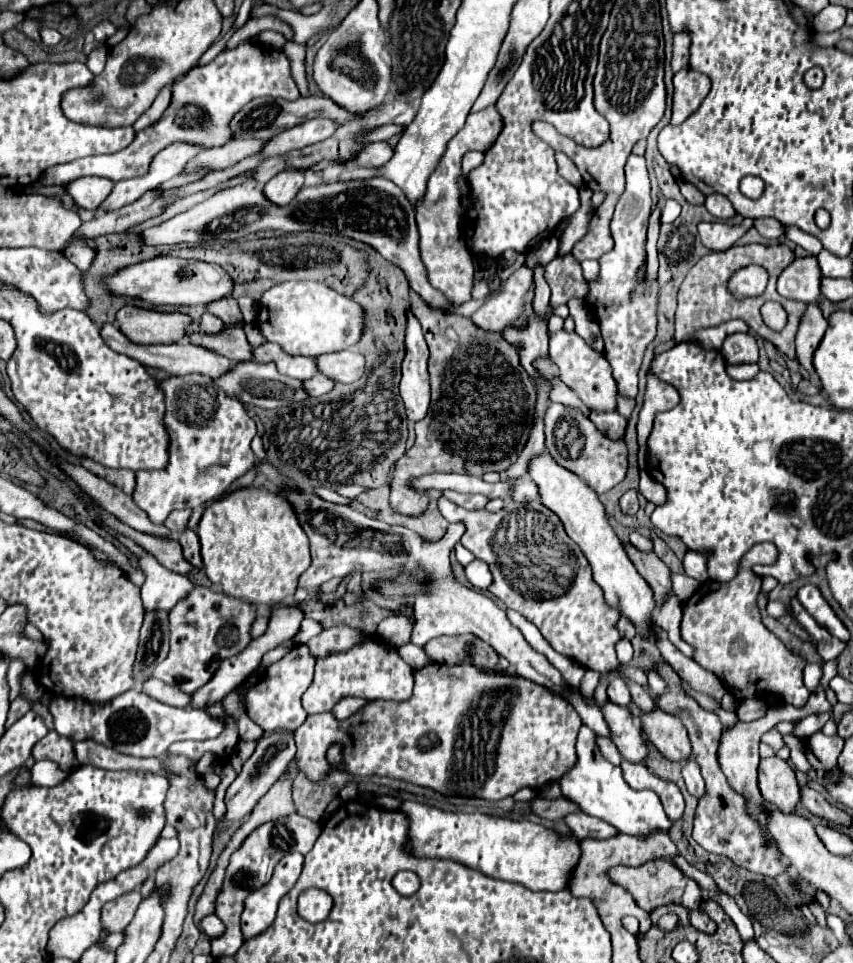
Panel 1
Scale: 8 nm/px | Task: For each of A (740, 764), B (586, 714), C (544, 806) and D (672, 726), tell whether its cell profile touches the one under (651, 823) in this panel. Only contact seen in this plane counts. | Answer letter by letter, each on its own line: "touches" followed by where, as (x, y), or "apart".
A: apart
B: touches (590, 728)
C: touches (572, 801)
D: apart

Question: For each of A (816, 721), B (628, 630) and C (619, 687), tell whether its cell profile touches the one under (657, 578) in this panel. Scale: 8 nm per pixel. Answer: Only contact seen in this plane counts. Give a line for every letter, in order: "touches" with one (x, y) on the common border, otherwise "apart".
A: apart
B: apart
C: apart

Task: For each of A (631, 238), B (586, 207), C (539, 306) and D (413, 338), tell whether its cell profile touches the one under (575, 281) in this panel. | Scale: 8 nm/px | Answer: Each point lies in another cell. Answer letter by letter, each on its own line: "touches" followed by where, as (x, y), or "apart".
A: touches (587, 290)
B: touches (565, 253)
C: touches (548, 284)
D: apart

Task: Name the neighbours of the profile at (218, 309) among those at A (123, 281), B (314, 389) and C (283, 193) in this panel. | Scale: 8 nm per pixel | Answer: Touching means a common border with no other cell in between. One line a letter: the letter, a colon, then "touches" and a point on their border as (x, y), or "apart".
A: touches (218, 300)
B: apart
C: apart

